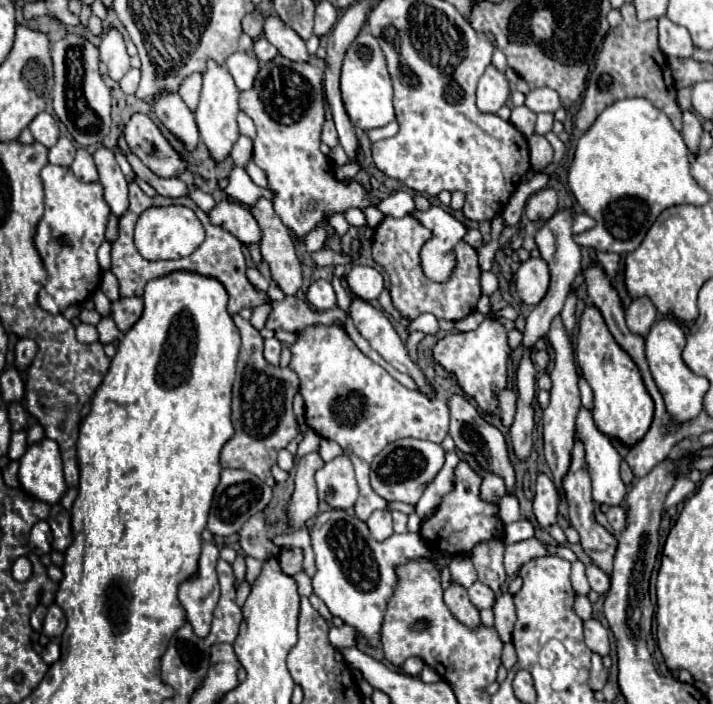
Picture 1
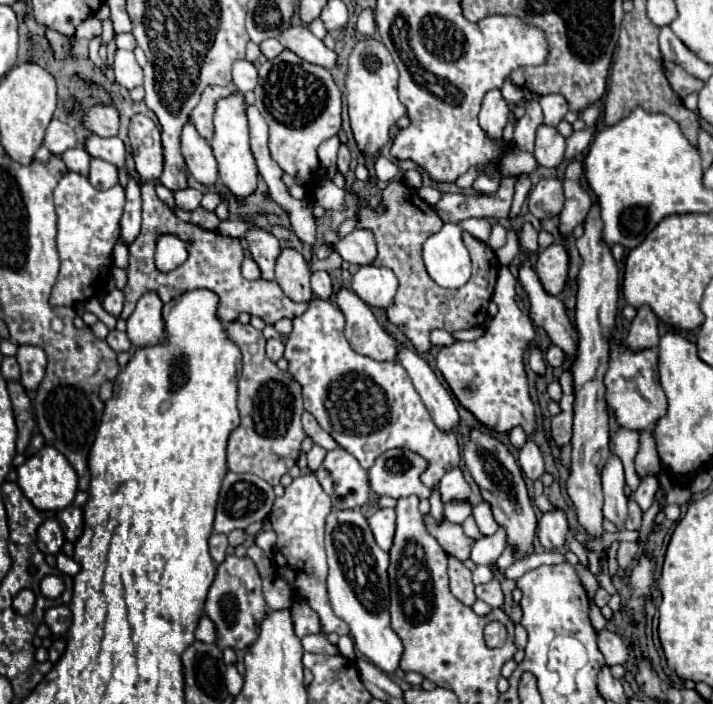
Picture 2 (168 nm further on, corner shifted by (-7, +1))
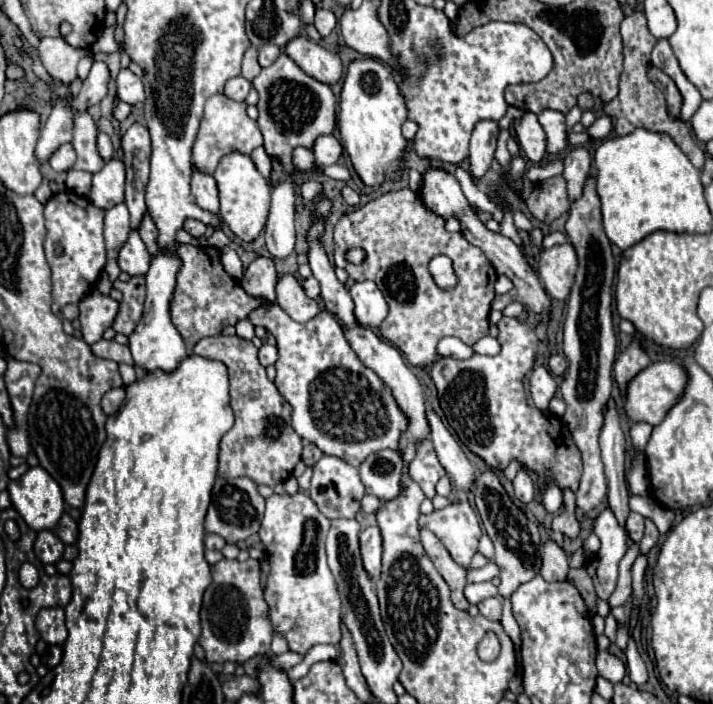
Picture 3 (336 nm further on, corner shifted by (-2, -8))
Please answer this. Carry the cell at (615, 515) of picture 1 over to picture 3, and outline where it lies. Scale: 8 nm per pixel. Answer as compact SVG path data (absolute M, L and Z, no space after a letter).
M630 513L628 521L626 521L626 529L630 533L630 539L634 543L640 543L640 539L644 535L644 517L638 515L638 513Z

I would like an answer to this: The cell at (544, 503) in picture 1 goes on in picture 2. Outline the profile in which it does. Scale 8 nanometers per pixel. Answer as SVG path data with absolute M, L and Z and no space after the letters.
M553 508L551 512L545 512L537 524L537 536L539 542L545 546L545 550L561 550L567 536L567 516L561 508Z

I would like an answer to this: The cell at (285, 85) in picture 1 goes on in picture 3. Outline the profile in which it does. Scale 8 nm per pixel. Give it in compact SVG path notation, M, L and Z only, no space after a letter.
M280 55L270 67L254 79L260 93L258 125L264 135L264 149L268 155L278 157L286 171L290 171L290 151L298 145L314 147L318 135L328 135L336 125L336 97L332 89L308 77L288 55Z

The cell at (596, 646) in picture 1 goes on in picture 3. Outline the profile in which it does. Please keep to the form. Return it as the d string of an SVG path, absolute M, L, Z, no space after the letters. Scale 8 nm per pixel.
M598 651L596 667L598 667L598 675L610 683L620 683L626 675L626 665L610 651Z

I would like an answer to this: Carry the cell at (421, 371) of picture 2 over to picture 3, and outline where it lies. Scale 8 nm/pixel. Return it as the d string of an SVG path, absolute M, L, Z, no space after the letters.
M428 411L428 423L430 423L430 439L434 443L434 451L442 467L446 469L448 477L452 479L454 487L460 491L470 491L476 479L476 469L470 465L458 441L452 437L448 427L438 419L434 411Z

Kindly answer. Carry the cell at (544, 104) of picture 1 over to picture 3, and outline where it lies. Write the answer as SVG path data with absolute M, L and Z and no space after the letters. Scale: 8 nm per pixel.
M546 109L538 115L538 121L546 131L546 151L550 155L564 151L568 147L568 131L566 131L564 113Z

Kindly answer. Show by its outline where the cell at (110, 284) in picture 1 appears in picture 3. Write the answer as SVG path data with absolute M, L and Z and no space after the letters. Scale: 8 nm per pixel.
M92 291L78 303L80 307L80 325L82 337L87 343L96 343L102 339L102 333L112 325L118 303L110 295L102 295L100 291Z

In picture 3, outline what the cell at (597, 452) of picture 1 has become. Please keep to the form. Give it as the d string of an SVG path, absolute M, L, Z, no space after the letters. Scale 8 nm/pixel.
M604 509L596 523L594 523L594 533L602 541L600 551L588 561L588 573L594 581L594 589L600 599L608 601L616 587L618 579L618 563L624 557L628 545L626 545L626 535L624 529L618 527L618 521L614 519L614 513L610 509Z

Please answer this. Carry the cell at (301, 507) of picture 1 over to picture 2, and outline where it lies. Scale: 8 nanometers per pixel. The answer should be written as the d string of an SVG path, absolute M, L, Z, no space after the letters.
M313 472L303 474L291 482L291 486L285 488L285 494L275 500L273 510L269 514L269 520L273 524L273 530L277 532L277 544L275 544L275 566L277 574L283 576L299 596L305 598L305 602L319 614L323 630L327 634L337 632L349 634L347 624L337 618L331 610L331 604L327 600L327 560L325 560L325 546L323 546L323 528L325 518L331 512L331 498L321 488L319 480Z

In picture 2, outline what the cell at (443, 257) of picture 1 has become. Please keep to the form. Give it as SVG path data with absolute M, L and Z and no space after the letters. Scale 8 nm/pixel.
M465 218L459 222L445 222L443 228L437 234L429 236L427 242L423 244L423 262L427 274L433 278L433 282L437 282L443 288L461 288L471 276L471 260L463 244L463 232L469 232L477 240L487 240L491 234L491 224L485 218Z

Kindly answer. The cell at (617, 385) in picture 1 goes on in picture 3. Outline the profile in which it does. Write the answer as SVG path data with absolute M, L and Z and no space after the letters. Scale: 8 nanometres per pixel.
M676 361L652 363L650 367L640 371L628 383L624 409L626 409L628 417L634 419L634 421L646 421L650 425L658 425L666 417L666 413L682 399L686 385L688 385L688 373L686 373L686 369L680 363L676 363Z

